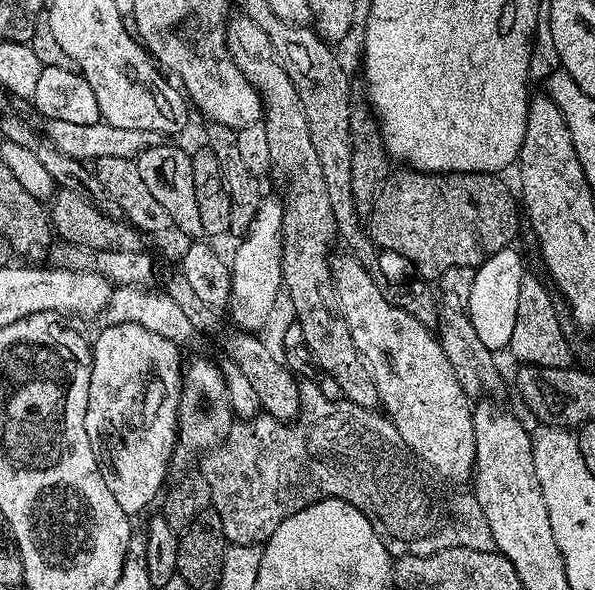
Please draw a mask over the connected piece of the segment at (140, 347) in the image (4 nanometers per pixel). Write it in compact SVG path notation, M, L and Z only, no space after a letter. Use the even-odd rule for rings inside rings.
M122 322L119 325L108 326L101 330L102 334L99 335L95 341L92 341L92 356L90 358L90 382L88 383L88 411L86 412L86 430L88 431L88 439L92 443L92 451L96 455L96 459L98 460L98 468L102 470L102 474L104 475L104 479L108 483L108 491L112 491L112 495L116 495L116 503L120 503L120 507L123 511L125 511L128 515L135 515L134 513L138 513L141 509L146 509L150 504L155 501L159 496L159 493L163 490L164 484L162 485L162 479L166 475L166 468L170 465L170 457L172 461L172 456L176 451L176 440L178 437L178 395L182 387L182 375L184 372L184 360L182 361L182 357L178 354L180 351L179 346L172 341L169 341L164 337L164 335L156 335L153 331L148 331L147 327L138 326L136 322Z

